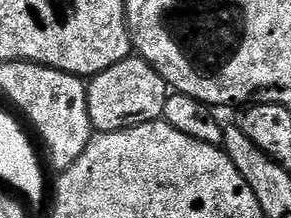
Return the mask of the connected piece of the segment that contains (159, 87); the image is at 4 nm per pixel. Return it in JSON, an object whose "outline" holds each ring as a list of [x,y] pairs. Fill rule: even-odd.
{"outline":[[[130,57],[103,69],[87,83],[87,109],[94,132],[122,131],[140,123],[158,122],[169,94],[169,84],[146,59]]]}

